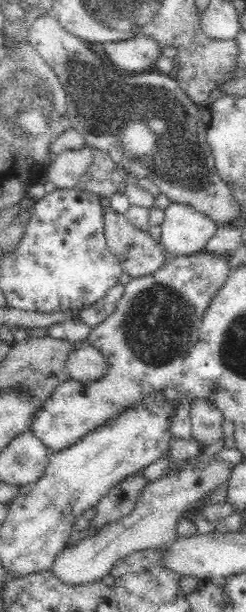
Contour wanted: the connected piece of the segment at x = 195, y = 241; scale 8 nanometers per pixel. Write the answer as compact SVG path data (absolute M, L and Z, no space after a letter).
M174 202L164 209L161 244L173 257L205 249L219 225L206 214L184 202Z

